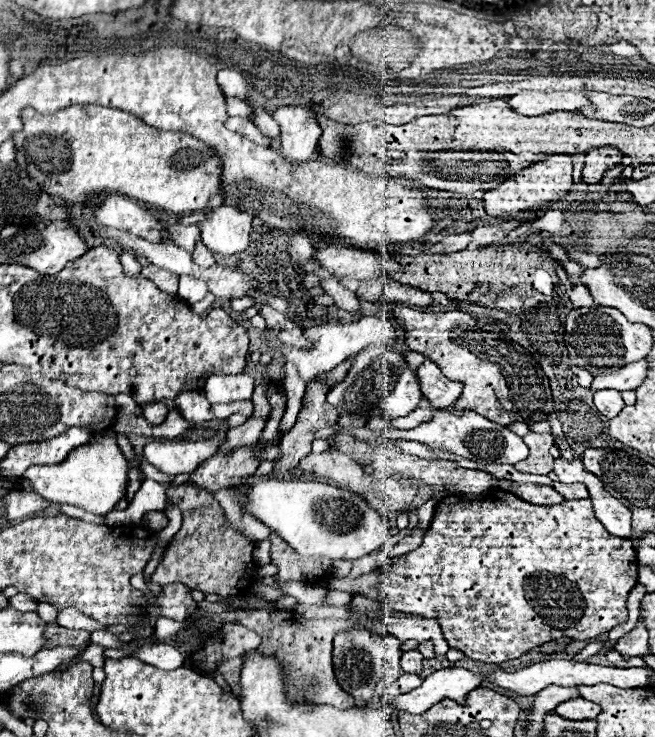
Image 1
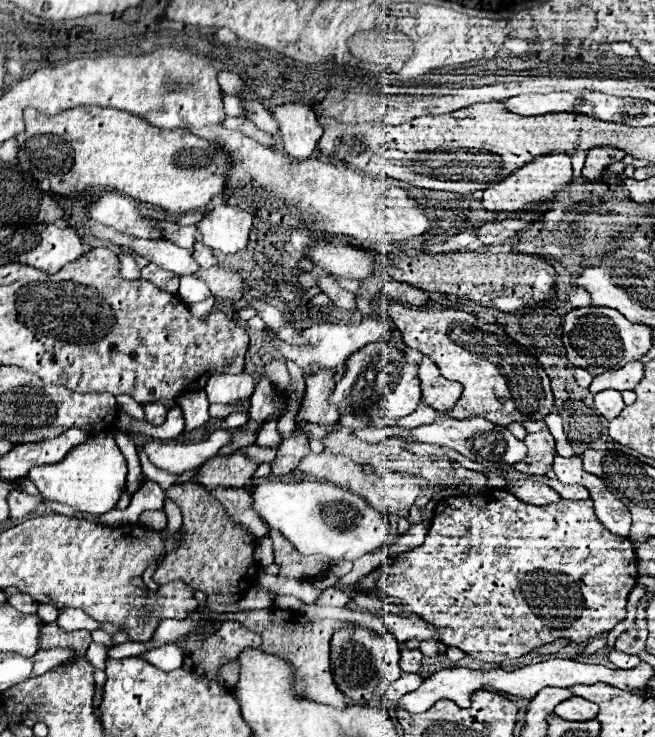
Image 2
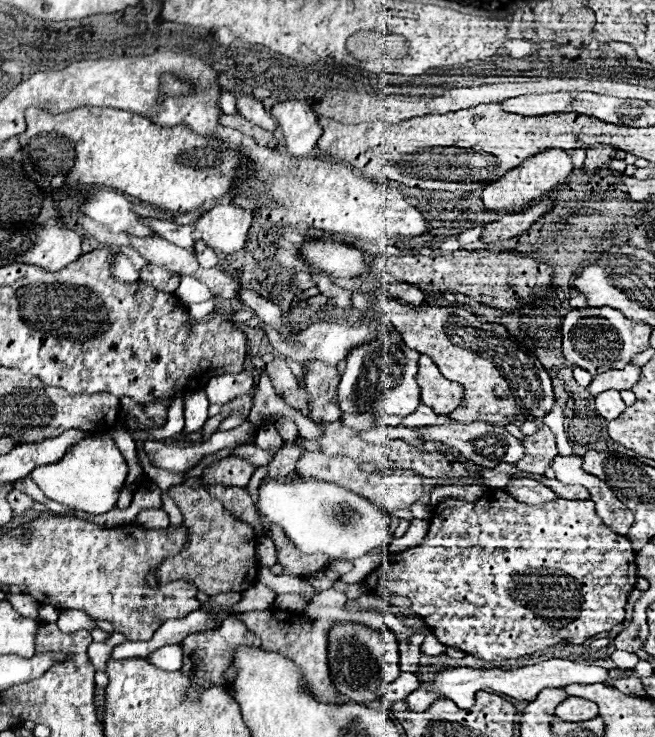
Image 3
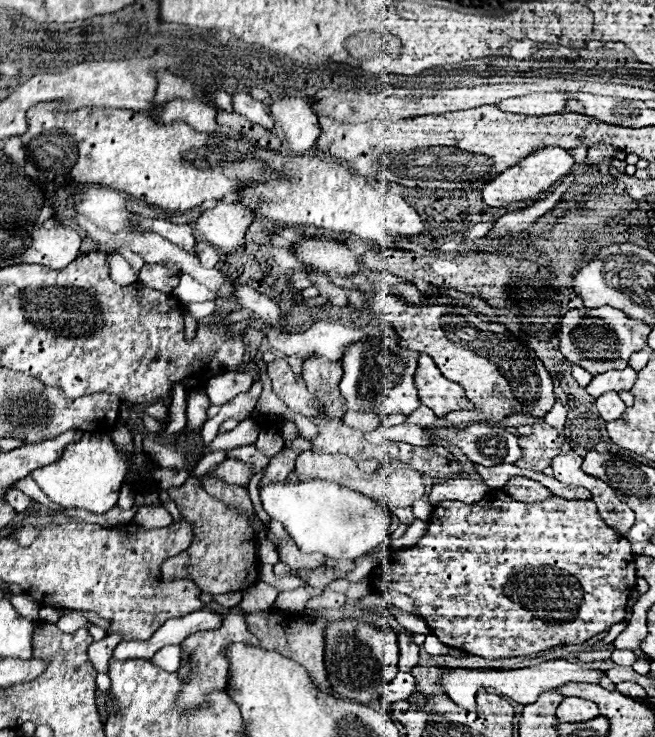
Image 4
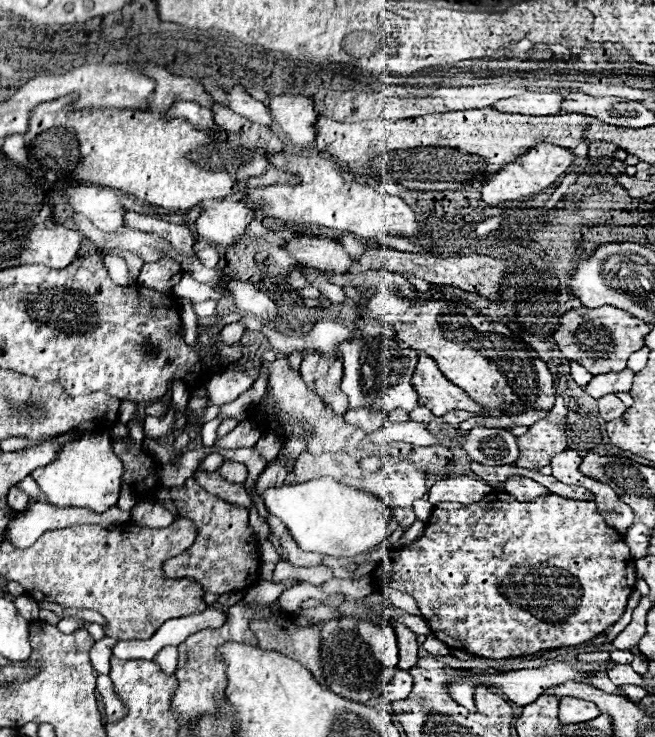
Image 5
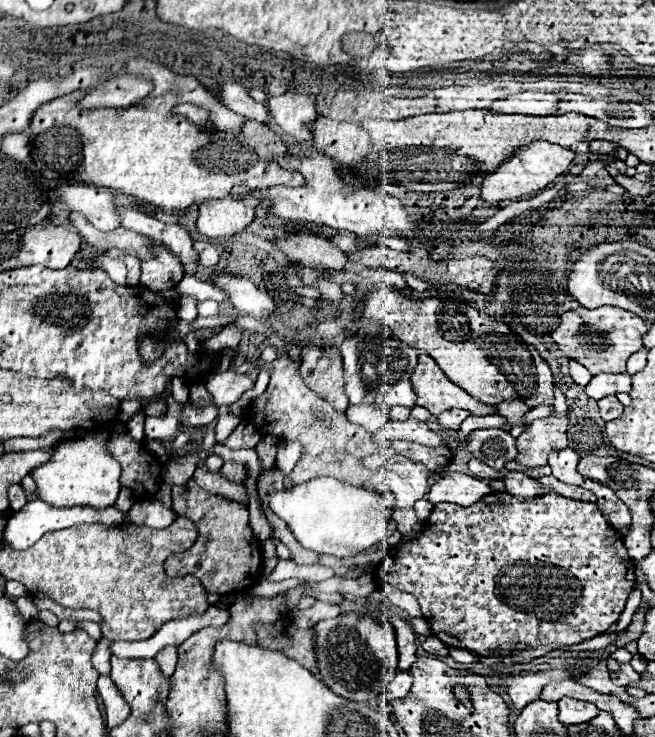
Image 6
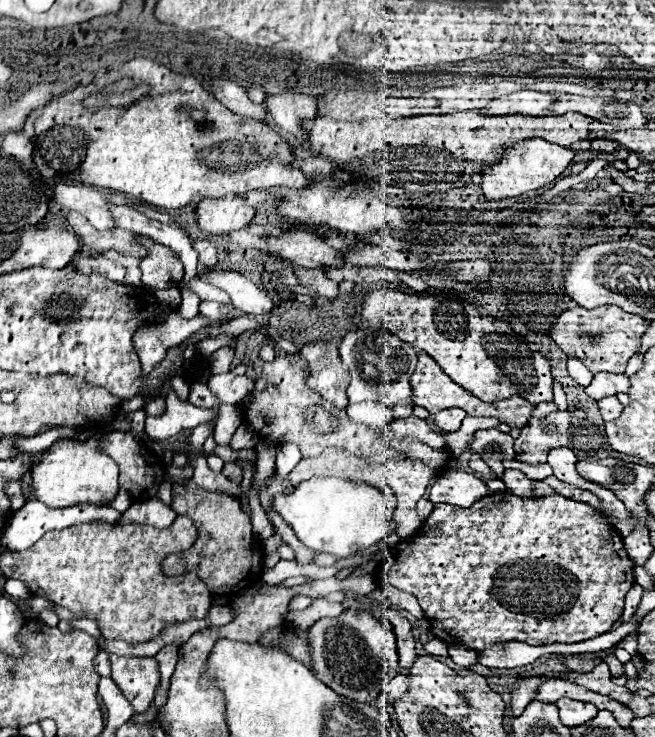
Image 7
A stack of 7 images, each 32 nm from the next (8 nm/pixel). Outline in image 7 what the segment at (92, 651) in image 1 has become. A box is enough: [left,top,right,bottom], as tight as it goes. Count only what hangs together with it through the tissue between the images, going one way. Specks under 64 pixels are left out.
[94,650,110,678]

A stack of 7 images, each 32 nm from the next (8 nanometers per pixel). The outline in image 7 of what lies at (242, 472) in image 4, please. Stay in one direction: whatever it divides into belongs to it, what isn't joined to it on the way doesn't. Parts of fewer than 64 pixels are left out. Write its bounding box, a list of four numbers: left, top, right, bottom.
[222,462,242,484]

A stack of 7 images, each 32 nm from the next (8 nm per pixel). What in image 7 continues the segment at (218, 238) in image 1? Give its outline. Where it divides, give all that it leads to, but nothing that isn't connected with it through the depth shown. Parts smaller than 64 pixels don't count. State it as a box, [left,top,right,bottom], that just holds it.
[198,198,254,234]

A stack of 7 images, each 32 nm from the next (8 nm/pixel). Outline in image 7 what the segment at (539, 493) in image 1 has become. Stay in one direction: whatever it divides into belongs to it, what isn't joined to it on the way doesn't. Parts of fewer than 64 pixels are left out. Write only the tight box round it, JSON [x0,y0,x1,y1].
[502,470,532,498]

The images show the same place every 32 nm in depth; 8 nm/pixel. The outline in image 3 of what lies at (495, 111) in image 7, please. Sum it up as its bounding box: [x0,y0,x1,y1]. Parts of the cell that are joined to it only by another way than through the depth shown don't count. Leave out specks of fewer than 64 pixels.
[502,92,570,116]

